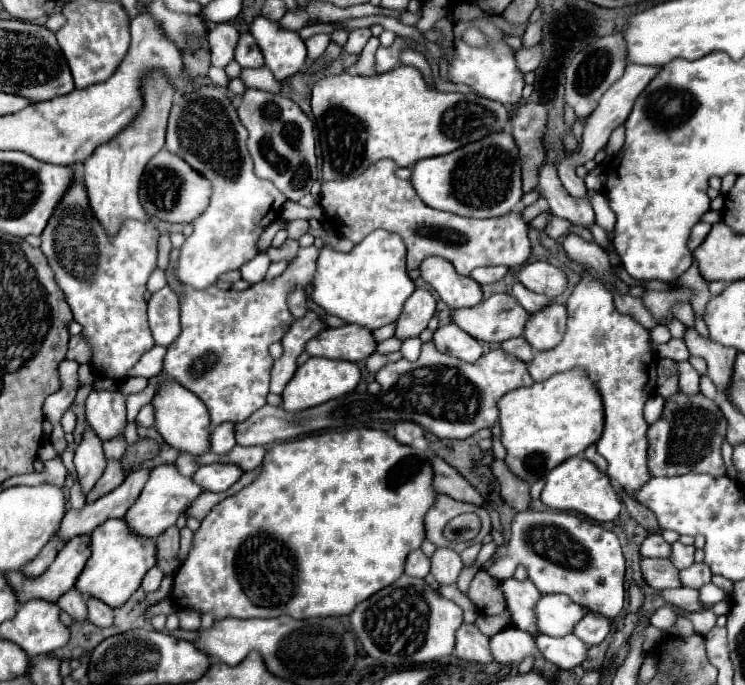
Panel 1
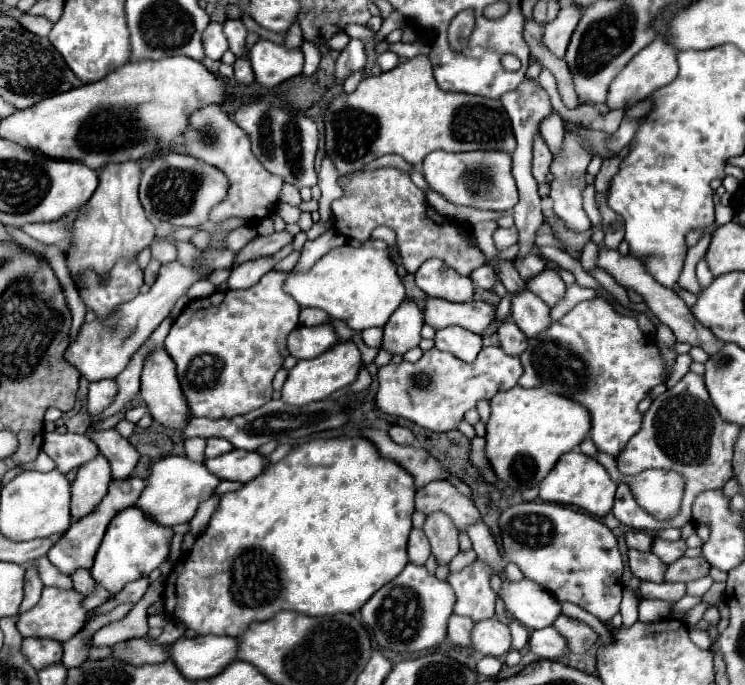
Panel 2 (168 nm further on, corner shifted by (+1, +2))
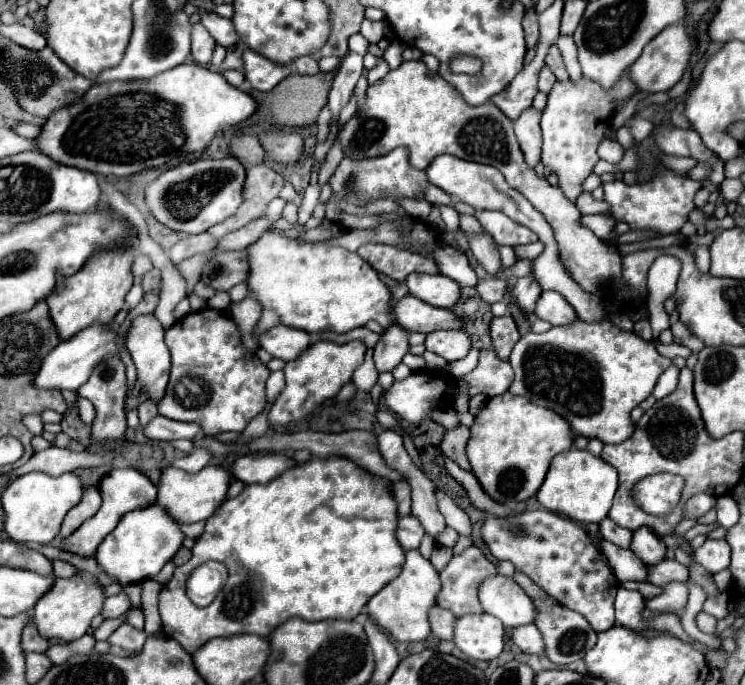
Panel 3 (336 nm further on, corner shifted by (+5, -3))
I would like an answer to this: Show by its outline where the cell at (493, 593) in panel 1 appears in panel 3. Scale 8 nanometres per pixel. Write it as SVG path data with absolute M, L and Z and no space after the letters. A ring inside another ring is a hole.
M475 545L459 555L453 555L449 565L441 571L437 605L449 609L455 617L461 617L461 613L483 611L477 601L477 585L493 573L497 573L495 565Z

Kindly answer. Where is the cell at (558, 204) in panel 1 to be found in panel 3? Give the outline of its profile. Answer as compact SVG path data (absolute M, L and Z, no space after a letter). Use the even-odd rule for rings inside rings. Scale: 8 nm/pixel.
M535 107L525 109L519 119L515 121L515 135L519 139L519 145L525 153L525 161L535 167L541 159L541 129L539 129L541 111Z

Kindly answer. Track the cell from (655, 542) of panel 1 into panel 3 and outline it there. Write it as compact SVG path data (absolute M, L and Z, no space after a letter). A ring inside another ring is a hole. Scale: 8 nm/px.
M605 517L601 523L599 523L599 533L603 535L603 539L619 545L619 547L629 547L629 541L631 541L631 531L625 529L625 527L619 527L617 523L613 523L609 517Z

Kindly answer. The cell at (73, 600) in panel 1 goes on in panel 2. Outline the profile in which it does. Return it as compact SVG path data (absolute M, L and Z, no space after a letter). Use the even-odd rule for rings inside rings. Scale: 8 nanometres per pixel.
M47 556L35 560L33 564L37 564L39 576L41 576L45 586L55 586L55 588L61 588L61 590L71 590L73 588L71 578L69 576L61 576L61 572L57 572L57 568L53 568L53 564L47 560Z

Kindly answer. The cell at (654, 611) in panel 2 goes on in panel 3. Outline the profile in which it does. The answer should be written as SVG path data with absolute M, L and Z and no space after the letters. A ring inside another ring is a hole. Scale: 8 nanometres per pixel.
M671 581L661 587L661 593L647 601L649 609L657 611L681 611L687 605L687 585L681 581Z

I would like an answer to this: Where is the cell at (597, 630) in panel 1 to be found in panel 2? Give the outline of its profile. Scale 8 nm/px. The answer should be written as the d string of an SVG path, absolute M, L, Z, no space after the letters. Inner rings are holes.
M559 616L553 626L569 640L569 652L573 654L587 652L599 638L591 626L587 626L581 620L569 618L569 616Z

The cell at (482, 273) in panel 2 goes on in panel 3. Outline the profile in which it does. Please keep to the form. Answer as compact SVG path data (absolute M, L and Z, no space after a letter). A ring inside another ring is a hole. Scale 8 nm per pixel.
M487 277L485 281L479 281L475 289L477 289L479 297L485 299L487 303L497 303L497 301L503 301L503 299L505 299L507 287L509 287L509 283L507 283L505 279Z

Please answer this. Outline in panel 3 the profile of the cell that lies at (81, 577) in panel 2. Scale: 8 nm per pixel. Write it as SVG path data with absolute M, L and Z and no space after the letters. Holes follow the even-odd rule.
M53 559L51 563L53 563L53 573L55 573L55 577L71 577L71 575L77 571L71 563L61 561L61 559Z

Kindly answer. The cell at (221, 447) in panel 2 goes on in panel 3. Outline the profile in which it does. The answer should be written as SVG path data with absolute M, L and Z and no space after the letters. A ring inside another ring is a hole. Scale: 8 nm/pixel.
M193 449L187 457L183 459L175 459L171 465L173 467L179 467L183 471L189 471L189 473L197 473L201 471L207 463L209 463L209 453L205 453L205 449Z

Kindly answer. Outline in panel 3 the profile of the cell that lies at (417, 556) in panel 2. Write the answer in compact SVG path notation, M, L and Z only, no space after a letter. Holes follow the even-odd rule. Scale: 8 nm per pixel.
M413 515L399 517L399 521L397 521L397 541L401 543L403 549L419 549L423 535L425 535L425 529L419 523L417 517L413 517Z

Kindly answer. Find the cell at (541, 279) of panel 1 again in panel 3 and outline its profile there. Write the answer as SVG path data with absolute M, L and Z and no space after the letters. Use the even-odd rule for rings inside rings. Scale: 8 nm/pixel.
M543 291L541 299L537 301L535 315L551 325L569 325L577 319L575 309L557 291Z

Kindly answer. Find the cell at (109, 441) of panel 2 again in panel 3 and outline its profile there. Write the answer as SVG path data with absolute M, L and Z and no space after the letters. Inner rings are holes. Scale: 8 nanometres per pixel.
M107 357L105 361L101 361L87 383L83 383L77 393L85 399L89 399L97 411L93 427L91 427L92 445L100 443L104 440L124 440L125 429L127 429L125 397L127 397L127 377L125 377L125 365L121 363L121 359L115 357Z

